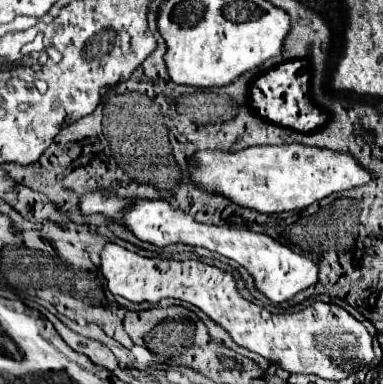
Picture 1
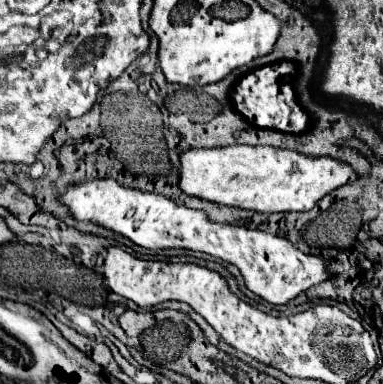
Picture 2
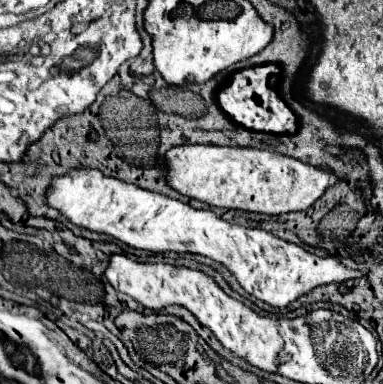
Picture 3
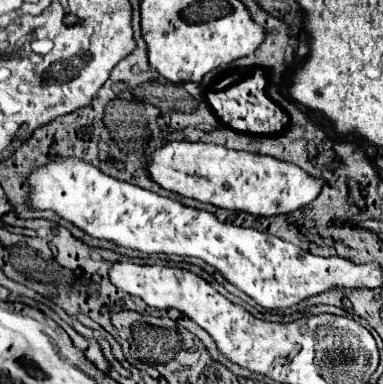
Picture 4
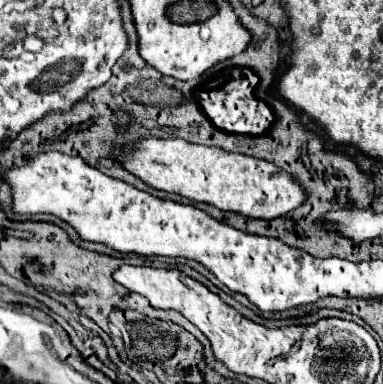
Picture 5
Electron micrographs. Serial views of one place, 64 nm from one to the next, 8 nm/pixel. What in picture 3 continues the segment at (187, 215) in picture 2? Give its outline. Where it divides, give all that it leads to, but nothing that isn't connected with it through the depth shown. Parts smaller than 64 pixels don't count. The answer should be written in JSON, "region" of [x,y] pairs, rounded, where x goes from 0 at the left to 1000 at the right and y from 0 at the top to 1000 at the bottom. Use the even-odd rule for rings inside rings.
{"region":[[[219,438],[183,443],[172,458],[141,464],[131,479],[131,495],[120,505],[120,521],[136,542],[151,542],[188,583],[287,609],[303,625],[313,625],[345,646],[366,646],[366,651],[386,651],[386,656],[501,656],[501,661],[527,661],[554,677],[569,677],[621,724],[627,745],[648,766],[658,766],[663,776],[674,776],[705,797],[721,797],[721,802],[752,797],[762,781],[783,776],[789,766],[809,760],[825,745],[862,740],[862,734],[898,734],[914,724],[940,724],[950,714],[940,703],[914,703],[914,698],[893,693],[877,672],[820,667],[820,661],[799,656],[789,641],[747,630],[705,604],[679,599],[679,594],[642,594],[642,589],[601,583],[590,573],[574,573],[554,547],[507,547],[470,521],[449,521],[439,510],[371,495],[371,490],[329,479],[308,464],[272,458],[266,448],[251,448],[251,443],[219,443]]]}

